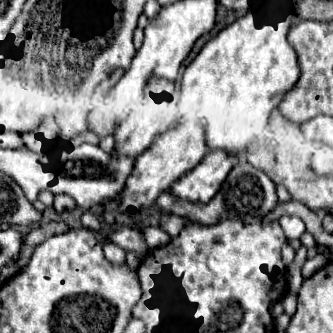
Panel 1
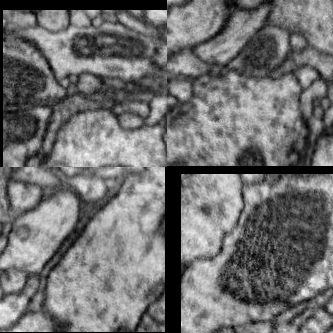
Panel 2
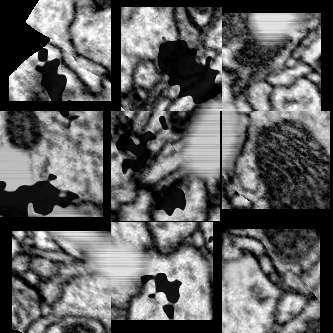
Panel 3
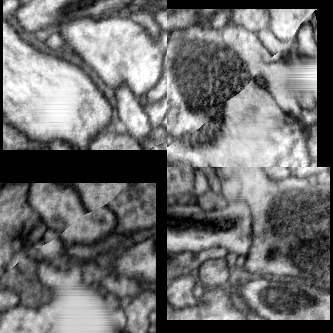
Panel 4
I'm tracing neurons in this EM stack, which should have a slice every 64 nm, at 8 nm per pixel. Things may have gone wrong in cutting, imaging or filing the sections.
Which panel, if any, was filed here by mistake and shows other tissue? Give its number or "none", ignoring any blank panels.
none

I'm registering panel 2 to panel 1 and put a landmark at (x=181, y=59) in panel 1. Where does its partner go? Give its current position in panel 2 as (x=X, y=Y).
(x=43, y=261)

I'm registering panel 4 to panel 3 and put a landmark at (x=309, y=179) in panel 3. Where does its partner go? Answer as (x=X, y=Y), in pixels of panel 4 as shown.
(x=218, y=70)

